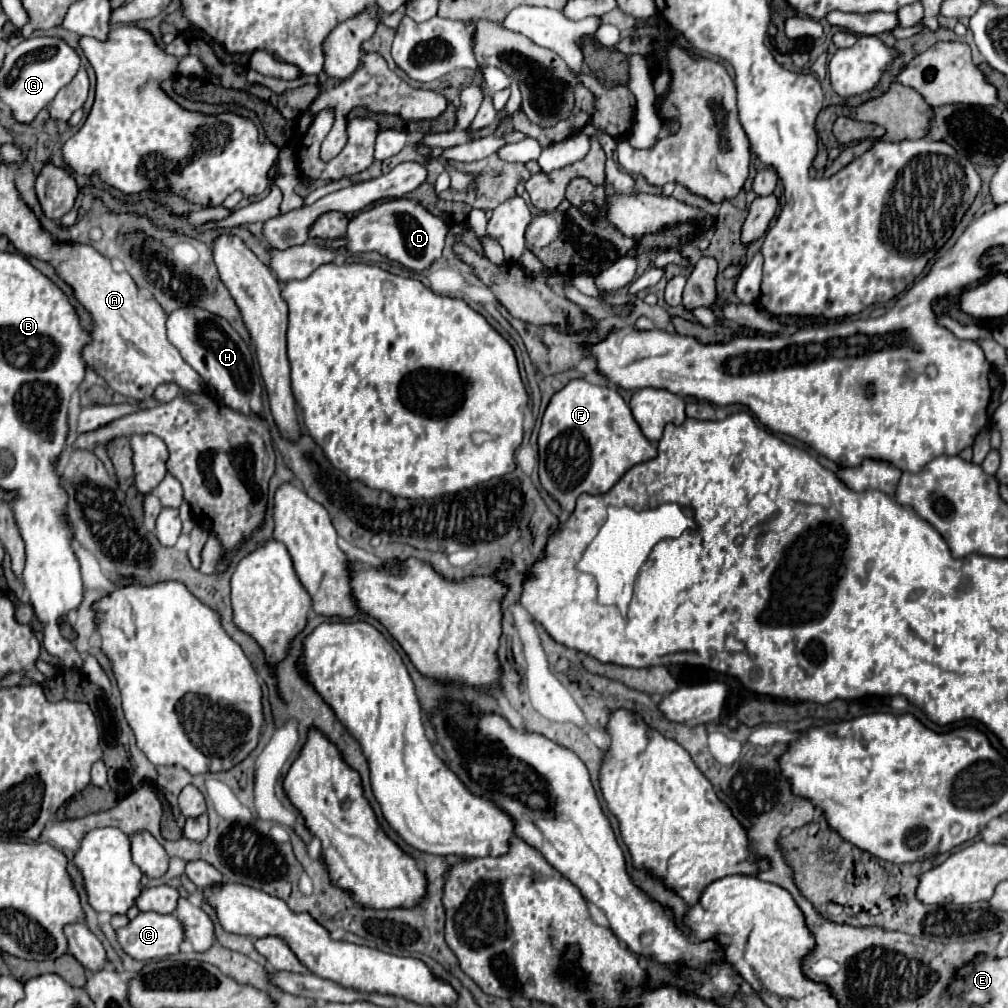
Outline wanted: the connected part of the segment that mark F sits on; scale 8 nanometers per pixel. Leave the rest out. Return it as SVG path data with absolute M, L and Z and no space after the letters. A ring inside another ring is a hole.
M586 379L570 381L550 399L542 419L538 447L540 483L568 513L574 511L576 499L582 493L606 493L630 467L658 455L656 445L642 435L620 393L610 387L592 385Z

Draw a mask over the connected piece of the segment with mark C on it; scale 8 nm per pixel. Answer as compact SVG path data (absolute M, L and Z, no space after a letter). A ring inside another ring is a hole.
M140 911L126 927L116 929L116 937L126 955L146 961L176 955L184 939L184 929L174 915Z

